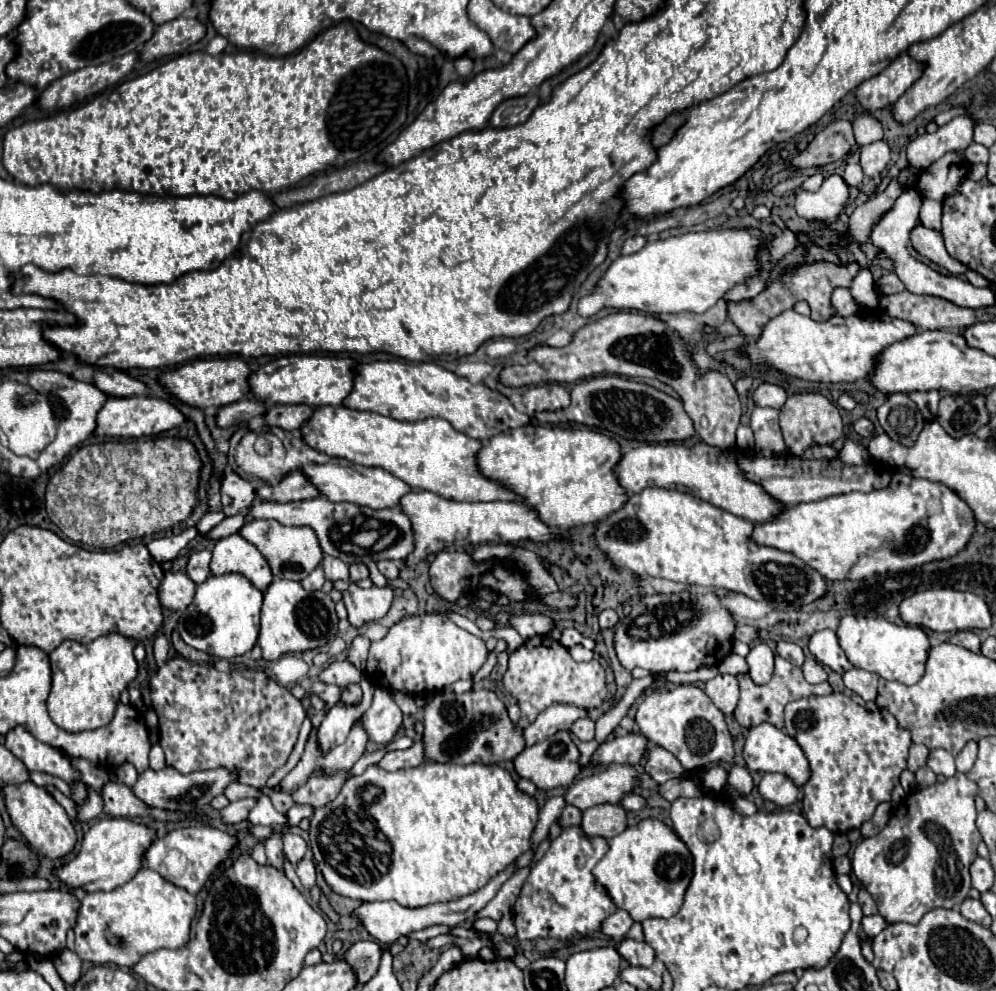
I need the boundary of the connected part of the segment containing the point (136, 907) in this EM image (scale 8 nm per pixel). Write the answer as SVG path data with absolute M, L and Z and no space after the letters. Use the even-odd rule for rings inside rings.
M144 866L130 882L124 886L118 886L110 892L92 892L86 894L86 898L80 902L78 910L78 922L74 926L76 934L76 954L92 964L116 964L122 970L132 968L140 962L142 956L156 952L160 948L184 948L190 938L190 924L196 916L196 898L186 892L184 888L178 888L170 882L166 882L158 872Z

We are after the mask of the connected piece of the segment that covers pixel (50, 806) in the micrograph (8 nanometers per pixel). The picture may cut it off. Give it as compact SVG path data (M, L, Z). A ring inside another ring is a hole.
M24 782L20 786L8 786L2 792L4 792L6 806L14 826L20 830L20 834L28 840L28 844L36 852L40 852L42 856L50 860L58 860L74 850L76 846L74 822L68 818L62 806L46 792L46 788L40 788L34 782Z

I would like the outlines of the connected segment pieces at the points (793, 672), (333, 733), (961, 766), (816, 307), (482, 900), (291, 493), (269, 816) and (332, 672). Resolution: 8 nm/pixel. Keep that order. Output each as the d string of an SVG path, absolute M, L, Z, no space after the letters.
M776 656L774 676L768 684L758 686L758 684L752 682L752 678L748 674L738 676L738 682L740 682L740 700L738 700L738 706L734 710L734 718L744 728L752 728L752 726L758 726L762 722L768 722L768 724L784 730L782 712L784 712L784 706L788 702L794 702L794 700L800 700L800 698L806 698L806 696L826 696L826 694L832 692L832 686L828 682L820 682L820 684L806 682L802 670L796 668L794 664L788 664L788 660L784 660L780 656Z
M364 676L360 682L362 690L364 690L364 698L358 706L332 706L320 728L318 728L318 750L320 754L326 754L328 750L332 750L334 746L342 744L350 732L350 728L354 726L356 718L360 716L360 712L364 712L368 708L368 704L372 702L372 692L374 692L374 684Z
M968 742L964 746L964 750L956 756L956 768L960 772L968 772L976 760L976 752L978 752L978 744L976 742Z
M812 262L812 264L802 264L790 272L786 272L780 280L774 280L770 286L766 286L758 296L752 300L742 300L742 302L728 302L728 318L738 326L740 334L744 338L754 338L760 336L762 326L772 318L778 316L780 312L792 308L798 300L806 300L810 306L810 318L816 322L824 322L834 316L834 306L830 302L830 296L834 288L838 286L850 286L852 284L852 268L858 268L856 262L850 264L832 264L832 262Z
M534 850L524 852L524 854L518 856L506 870L498 872L484 888L476 890L474 894L462 896L462 898L458 898L458 900L442 902L442 904L430 904L430 906L422 906L422 908L404 908L404 906L400 906L398 902L364 902L364 904L356 910L356 916L358 916L358 920L366 926L366 930L370 932L370 936L372 936L374 940L386 944L386 946L392 944L392 942L394 942L396 938L400 938L400 936L410 936L412 932L424 930L424 928L434 926L434 924L446 924L446 926L454 928L454 926L458 926L458 924L474 918L474 914L476 914L478 910L482 910L482 908L496 896L496 892L500 890L500 886L502 886L514 872L518 872L520 868L526 868L526 866L532 862L532 856L534 856Z
M292 472L292 476L286 476L278 486L270 486L270 484L262 484L256 490L256 496L268 502L298 502L298 500L310 500L316 498L318 492L316 488L312 488L312 484L308 484L308 480L304 480L304 476L300 476L300 472Z
M264 794L260 796L260 800L258 800L258 804L254 806L254 810L250 812L248 820L250 820L252 824L264 824L264 826L268 826L268 824L286 824L286 822L288 822L286 814L276 812L274 806L272 806L272 802L270 802L270 798L264 796Z
M342 660L342 662L332 662L326 670L320 672L318 676L322 682L326 684L336 684L340 688L348 686L348 684L354 684L354 682L360 682L362 678L362 672L358 668L354 668L348 660Z

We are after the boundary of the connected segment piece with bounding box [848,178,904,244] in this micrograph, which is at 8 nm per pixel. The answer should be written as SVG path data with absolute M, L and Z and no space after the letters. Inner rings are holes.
M894 178L886 190L882 190L878 196L870 198L868 202L860 204L852 214L850 214L850 224L848 224L848 236L852 240L856 240L858 244L864 244L870 236L872 224L876 224L876 220L880 220L880 216L884 212L888 212L888 208L892 208L894 200L904 192L904 188L898 184L898 180Z

